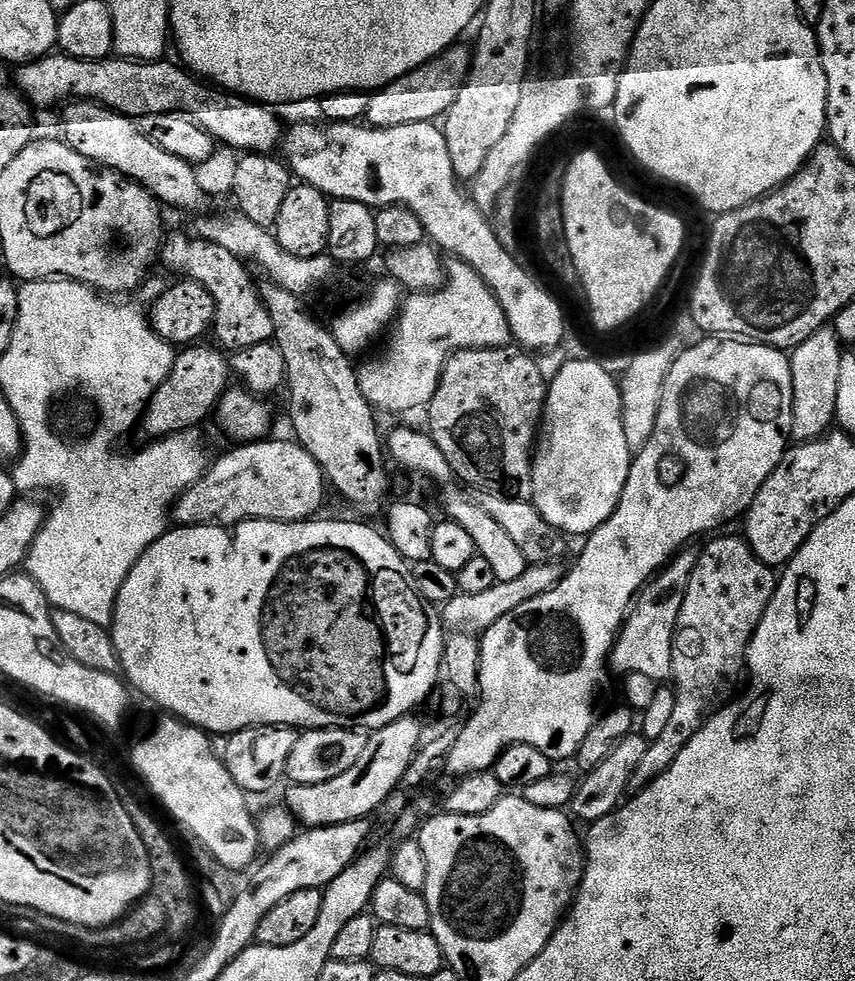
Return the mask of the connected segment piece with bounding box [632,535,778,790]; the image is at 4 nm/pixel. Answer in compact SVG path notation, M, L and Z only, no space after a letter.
M717 535L715 538L712 538L712 539L717 538L717 540L710 541L709 544L705 546L704 552L702 548L702 551L696 557L696 565L694 566L694 574L690 574L690 586L686 586L686 598L682 602L682 610L678 614L678 626L676 627L676 633L674 634L674 642L672 643L672 645L674 646L674 662L672 663L671 683L674 685L675 694L676 694L676 705L674 706L674 714L671 715L670 722L667 723L666 725L666 730L664 730L663 733L659 735L656 740L653 740L651 741L651 743L649 743L648 749L646 750L646 758L642 758L642 763L638 766L638 770L634 770L634 778L632 779L633 789L639 790L641 788L645 788L647 784L651 784L653 780L656 780L658 777L660 777L662 773L664 773L666 769L668 769L668 767L670 767L670 765L674 762L674 758L678 758L678 754L682 754L682 750L690 742L690 738L694 738L694 734L698 734L698 730L700 729L700 727L704 725L705 719L709 716L715 716L716 713L719 712L720 709L723 708L725 704L729 703L730 698L735 697L737 695L738 689L741 687L741 684L742 684L742 677L745 675L745 672L746 672L746 665L748 662L748 647L750 646L750 642L754 638L754 634L758 630L758 626L762 622L762 618L766 614L766 610L770 606L770 602L772 601L772 599L774 598L774 594L776 593L776 585L778 583L777 573L775 574L772 573L775 571L773 571L773 569L769 567L769 565L762 563L762 561L759 560L755 556L754 553L752 553L752 548L749 546L747 539L740 537L740 540L739 540L739 538L736 536L720 536L720 537L719 536L720 535Z

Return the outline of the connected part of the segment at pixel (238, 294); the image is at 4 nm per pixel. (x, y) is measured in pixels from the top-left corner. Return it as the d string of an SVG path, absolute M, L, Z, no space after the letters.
M169 235L162 249L162 264L164 260L170 271L177 272L177 277L193 280L195 284L201 284L203 288L210 290L216 307L214 336L216 332L217 338L221 340L219 343L225 349L232 348L231 351L237 353L246 347L271 341L273 334L270 314L260 301L260 293L254 280L252 284L252 276L247 272L249 269L245 261L230 254L230 250L222 250L222 246L210 243L209 240L195 239Z

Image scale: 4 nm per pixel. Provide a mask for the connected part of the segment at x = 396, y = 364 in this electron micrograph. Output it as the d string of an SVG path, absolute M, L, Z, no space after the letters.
M457 259L451 263L447 265L446 279L441 288L435 292L413 292L401 303L394 321L395 327L391 329L392 341L389 342L388 349L381 356L374 357L369 364L359 365L362 394L366 394L373 409L381 413L427 409L438 390L446 362L455 352L465 352L467 348L503 348L513 339L510 322L490 286L486 286L486 282L469 264Z

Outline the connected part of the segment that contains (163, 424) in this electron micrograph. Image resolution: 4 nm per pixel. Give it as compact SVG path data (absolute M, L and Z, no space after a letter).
M204 346L185 347L177 355L166 382L162 382L162 386L158 386L158 390L150 398L142 417L142 429L144 428L148 438L163 438L199 429L199 424L215 413L217 404L228 391L228 379L233 379L234 376L229 357L224 357L225 353L219 347L200 347Z

